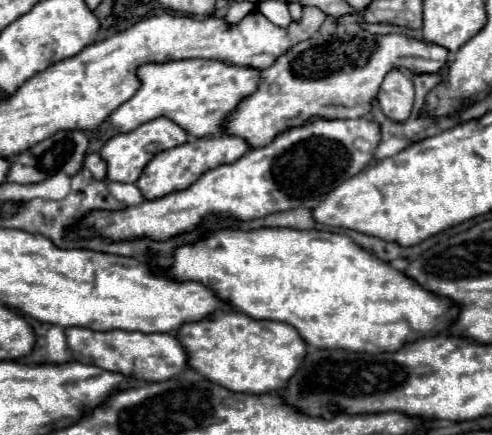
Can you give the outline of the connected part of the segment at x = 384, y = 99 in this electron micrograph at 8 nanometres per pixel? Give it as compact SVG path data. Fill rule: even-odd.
M393 68L385 76L381 88L379 88L379 106L383 114L391 120L403 122L411 116L413 108L413 82L411 74L403 68Z

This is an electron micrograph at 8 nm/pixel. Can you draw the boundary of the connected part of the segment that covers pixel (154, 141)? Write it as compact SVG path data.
M157 118L151 122L141 124L137 130L127 132L127 134L115 134L111 140L107 140L99 152L99 156L105 160L107 164L107 178L115 180L115 182L137 182L137 178L141 176L143 168L147 166L147 162L157 154L163 152L165 148L175 148L187 142L187 132L183 128L179 128L175 122L171 122L169 118Z

